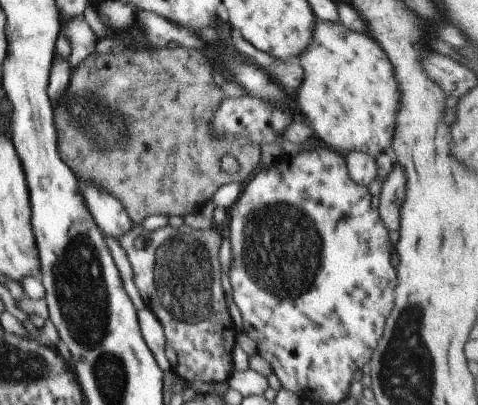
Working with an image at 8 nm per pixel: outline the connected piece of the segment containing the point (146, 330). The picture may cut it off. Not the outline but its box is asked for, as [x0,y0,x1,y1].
[135,307,171,373]

